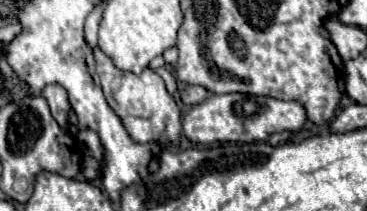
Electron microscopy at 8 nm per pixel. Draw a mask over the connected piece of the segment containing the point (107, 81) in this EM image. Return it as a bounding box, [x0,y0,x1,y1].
[94,47,182,147]

